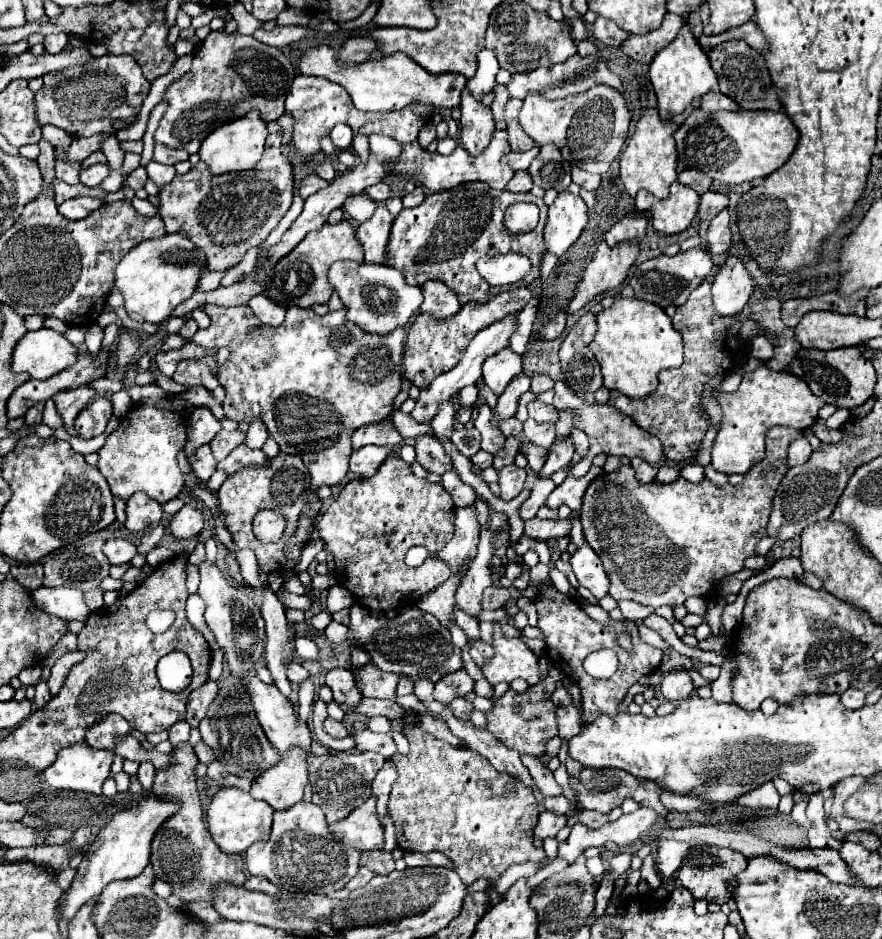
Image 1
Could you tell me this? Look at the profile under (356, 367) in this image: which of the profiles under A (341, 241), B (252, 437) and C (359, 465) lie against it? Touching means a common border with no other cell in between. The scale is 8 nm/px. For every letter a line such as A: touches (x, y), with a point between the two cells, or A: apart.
A: touches (298, 307)
B: touches (262, 423)
C: touches (349, 459)

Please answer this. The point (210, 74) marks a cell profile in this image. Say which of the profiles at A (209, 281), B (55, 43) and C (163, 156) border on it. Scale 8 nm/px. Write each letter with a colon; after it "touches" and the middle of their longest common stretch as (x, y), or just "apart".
A: apart
B: apart
C: touches (173, 148)

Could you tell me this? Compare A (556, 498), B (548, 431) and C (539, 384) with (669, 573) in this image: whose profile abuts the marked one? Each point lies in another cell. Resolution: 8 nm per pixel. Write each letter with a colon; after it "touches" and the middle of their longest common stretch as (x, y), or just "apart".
A: touches (586, 490)
B: apart
C: apart

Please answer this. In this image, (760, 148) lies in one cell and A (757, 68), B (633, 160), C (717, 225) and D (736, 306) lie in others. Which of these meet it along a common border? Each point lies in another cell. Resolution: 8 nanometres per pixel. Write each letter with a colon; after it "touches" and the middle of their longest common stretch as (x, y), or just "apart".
A: touches (759, 109)
B: touches (675, 143)
C: apart
D: apart

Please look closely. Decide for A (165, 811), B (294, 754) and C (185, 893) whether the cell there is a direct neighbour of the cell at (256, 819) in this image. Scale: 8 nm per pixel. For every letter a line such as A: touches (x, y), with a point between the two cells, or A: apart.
A: apart
B: touches (262, 799)
C: touches (218, 845)

